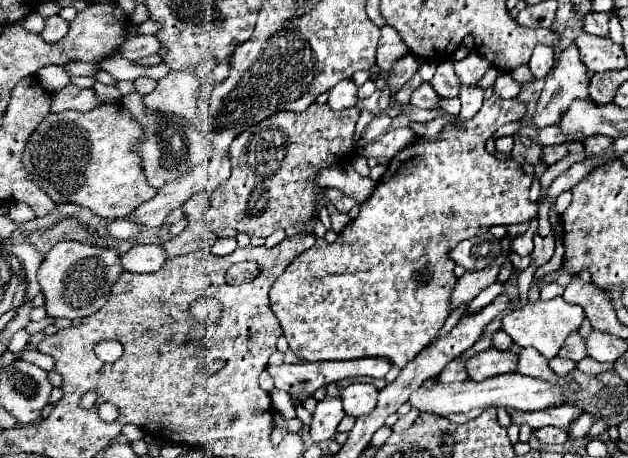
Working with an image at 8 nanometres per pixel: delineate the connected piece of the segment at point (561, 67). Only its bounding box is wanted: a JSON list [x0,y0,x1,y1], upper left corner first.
[532,46,590,128]

